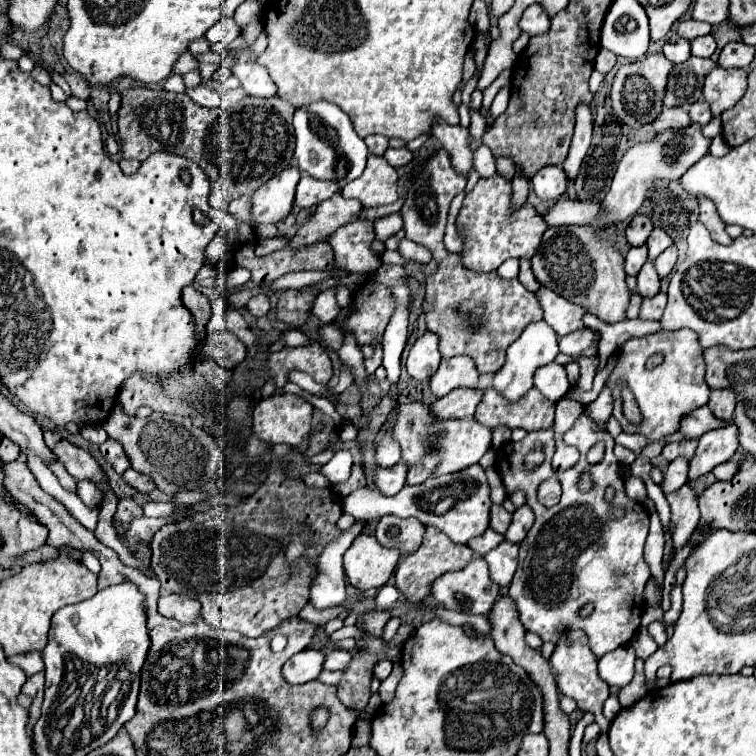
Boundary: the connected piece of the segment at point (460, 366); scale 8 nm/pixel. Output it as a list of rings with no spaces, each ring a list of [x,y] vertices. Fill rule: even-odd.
[[[456,356],[440,362],[440,368],[430,378],[430,388],[436,398],[456,390],[456,388],[476,388],[478,384],[478,370],[472,358]]]

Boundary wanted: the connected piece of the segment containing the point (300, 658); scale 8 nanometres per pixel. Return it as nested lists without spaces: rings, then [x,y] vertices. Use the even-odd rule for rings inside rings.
[[[306,648],[294,654],[292,660],[288,660],[282,666],[282,676],[288,684],[304,684],[318,678],[318,674],[322,672],[322,664],[324,664],[324,654],[320,650]]]

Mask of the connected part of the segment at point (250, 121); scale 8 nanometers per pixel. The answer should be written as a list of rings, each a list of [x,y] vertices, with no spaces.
[[[134,88],[122,92],[118,130],[120,130],[120,148],[124,158],[136,158],[144,162],[154,152],[180,154],[196,162],[206,178],[210,180],[210,206],[216,210],[228,210],[230,202],[240,196],[252,196],[264,182],[280,174],[292,164],[294,158],[294,130],[292,114],[294,106],[280,98],[252,98],[246,96],[240,104],[230,110],[224,108],[202,108],[196,106],[186,94],[156,92],[148,88]]]

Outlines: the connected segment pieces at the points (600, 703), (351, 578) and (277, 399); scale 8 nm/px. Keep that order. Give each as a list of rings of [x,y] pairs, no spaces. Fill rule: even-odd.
[[[568,630],[568,634],[560,636],[560,642],[556,642],[556,648],[550,656],[550,664],[556,674],[558,692],[564,696],[570,696],[576,700],[578,708],[582,712],[592,712],[596,716],[596,722],[600,726],[601,733],[606,734],[610,722],[603,715],[604,700],[608,698],[608,684],[598,676],[598,662],[588,646],[588,636],[582,630]]]
[[[362,532],[344,554],[344,570],[348,582],[358,590],[382,588],[392,576],[398,560],[398,550],[384,548],[376,542],[376,536]]]
[[[274,392],[268,398],[262,398],[256,402],[254,412],[252,412],[252,430],[254,434],[268,444],[296,444],[304,438],[304,442],[310,436],[310,428],[312,428],[312,404],[298,396],[298,394],[280,394]]]

